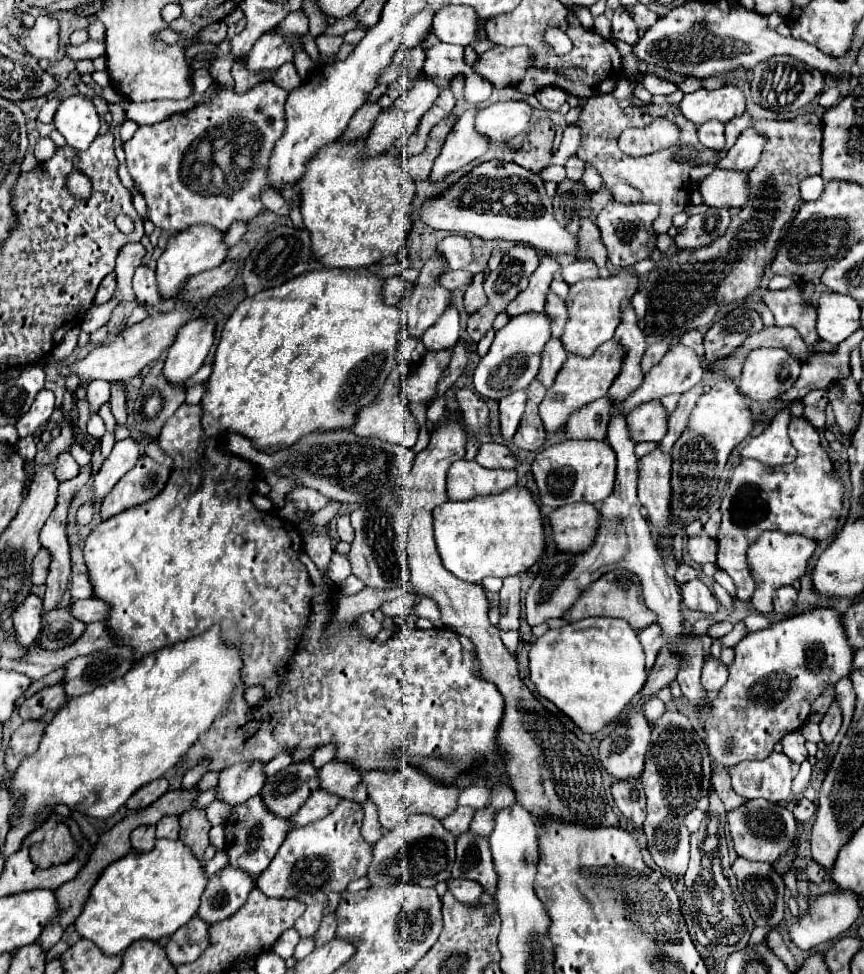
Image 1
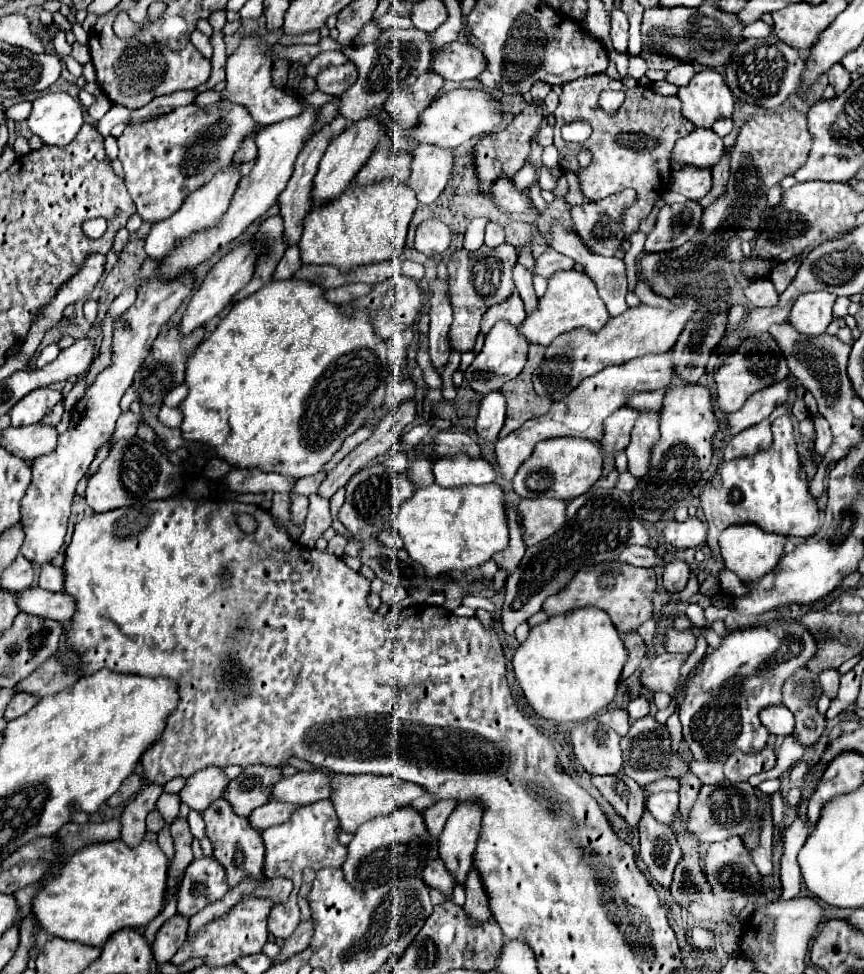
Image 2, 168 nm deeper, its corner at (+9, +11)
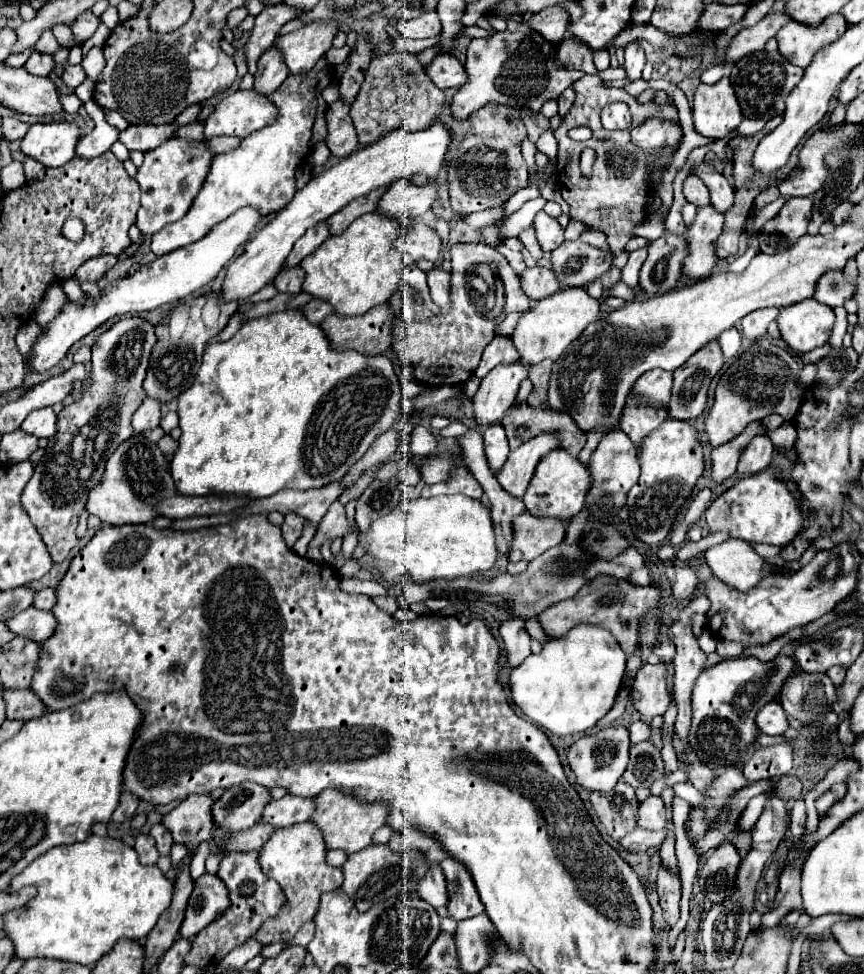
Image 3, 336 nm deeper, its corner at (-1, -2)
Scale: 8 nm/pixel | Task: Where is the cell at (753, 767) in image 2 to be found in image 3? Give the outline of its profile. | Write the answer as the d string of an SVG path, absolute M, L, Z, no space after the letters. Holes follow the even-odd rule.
M789 743L755 749L753 755L749 755L745 763L745 779L749 783L761 781L761 779L777 779L781 775L787 775L793 767L793 751Z

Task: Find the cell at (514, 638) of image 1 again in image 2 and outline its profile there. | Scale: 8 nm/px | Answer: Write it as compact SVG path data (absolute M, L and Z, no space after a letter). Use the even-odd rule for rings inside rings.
M473 595L465 597L462 600L462 605L473 610L482 608L487 610L489 613L493 613L496 611L496 607L492 601Z

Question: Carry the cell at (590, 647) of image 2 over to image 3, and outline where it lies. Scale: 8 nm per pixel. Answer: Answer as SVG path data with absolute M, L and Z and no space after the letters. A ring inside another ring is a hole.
M577 625L565 637L549 639L543 651L529 655L511 673L511 695L517 707L539 727L555 735L591 731L613 707L625 677L627 655L615 637L597 625Z

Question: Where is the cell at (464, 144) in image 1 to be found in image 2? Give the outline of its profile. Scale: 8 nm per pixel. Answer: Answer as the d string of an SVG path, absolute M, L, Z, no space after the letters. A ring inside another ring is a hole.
M419 146L413 150L407 188L417 192L421 204L431 204L443 192L453 168L453 150L437 146Z

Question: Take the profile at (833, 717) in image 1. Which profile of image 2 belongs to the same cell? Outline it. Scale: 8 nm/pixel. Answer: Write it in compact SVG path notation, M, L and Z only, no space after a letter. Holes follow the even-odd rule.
M823 670L823 674L819 674L819 680L823 684L823 694L827 694L829 698L837 696L839 690L839 672L837 670Z

